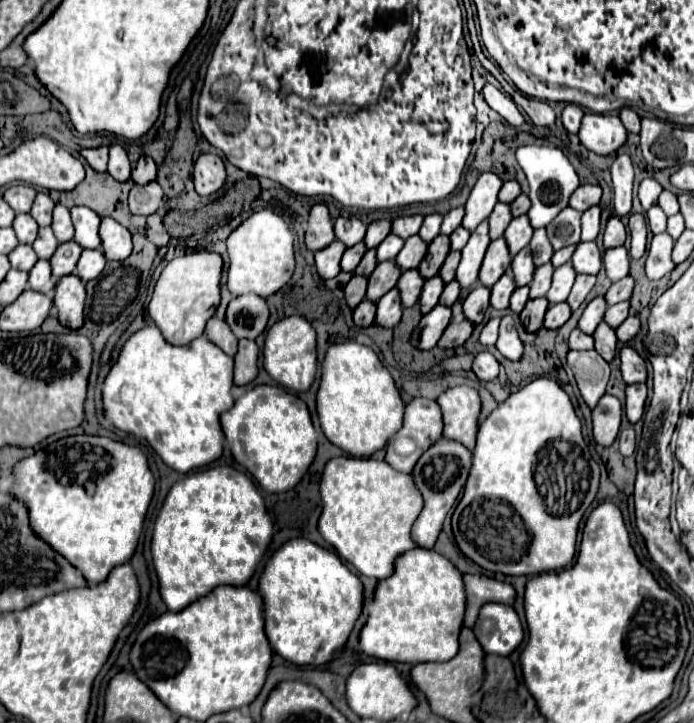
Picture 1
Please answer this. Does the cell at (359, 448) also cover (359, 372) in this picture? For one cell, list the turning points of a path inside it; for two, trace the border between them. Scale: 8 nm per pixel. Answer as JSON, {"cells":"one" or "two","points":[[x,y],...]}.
{"cells":"one","points":[[358,426]]}

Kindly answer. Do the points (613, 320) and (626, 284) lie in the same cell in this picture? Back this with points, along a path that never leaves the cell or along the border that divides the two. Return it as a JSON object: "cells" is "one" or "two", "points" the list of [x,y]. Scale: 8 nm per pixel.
{"cells":"two","points":[[609,305],[630,301]]}

